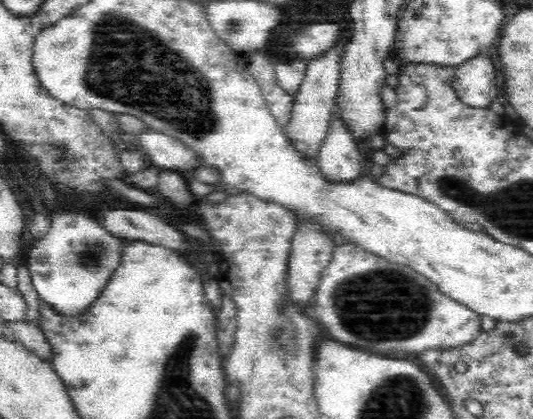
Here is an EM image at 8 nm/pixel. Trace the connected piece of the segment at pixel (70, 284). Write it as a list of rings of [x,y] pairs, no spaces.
[[[73,213],[55,215],[48,231],[41,240],[31,239],[24,263],[40,299],[51,303],[61,314],[79,314],[97,299],[113,269],[117,269],[121,241],[103,230],[100,219]]]

